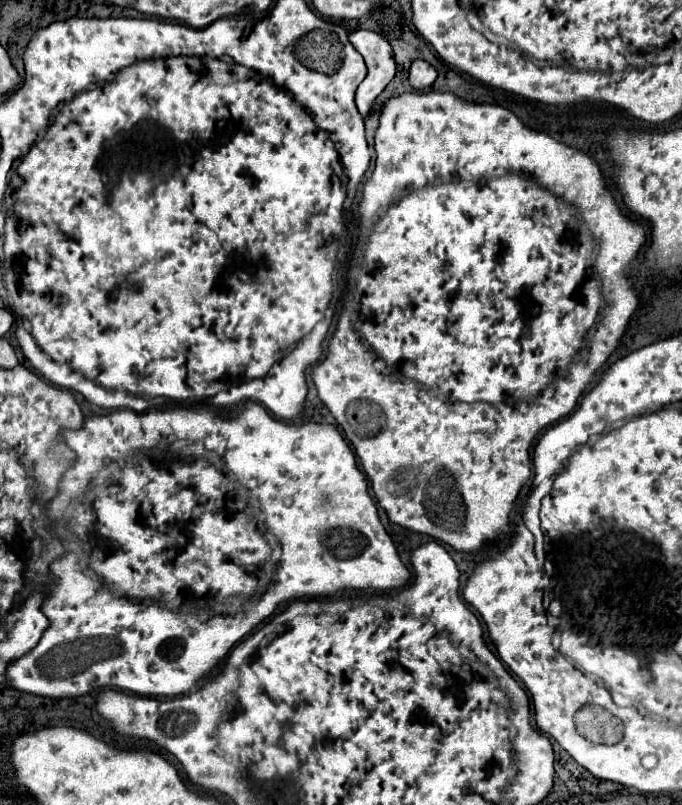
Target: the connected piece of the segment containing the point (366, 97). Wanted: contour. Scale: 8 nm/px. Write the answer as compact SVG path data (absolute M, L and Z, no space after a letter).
M355 30L349 34L349 42L363 56L367 64L367 76L357 88L355 104L363 118L367 118L373 100L385 90L385 86L393 80L397 68L393 60L391 46L385 38L371 30Z

